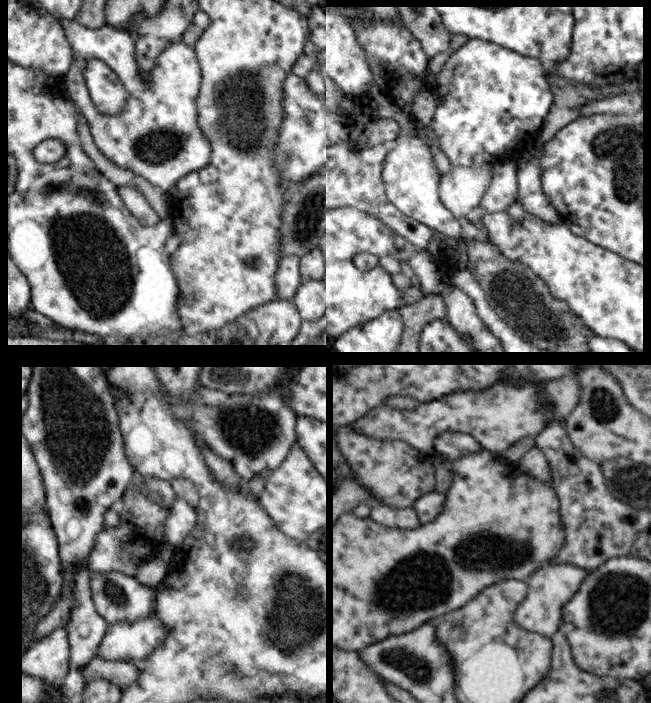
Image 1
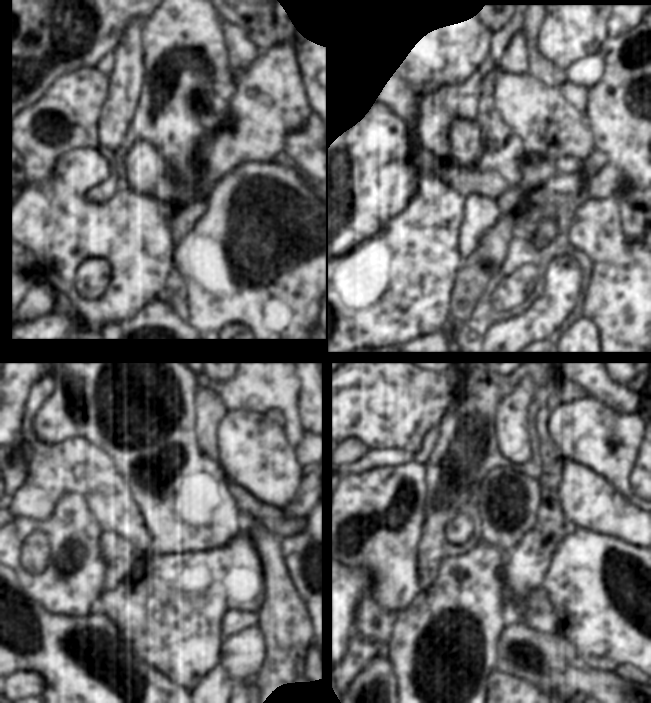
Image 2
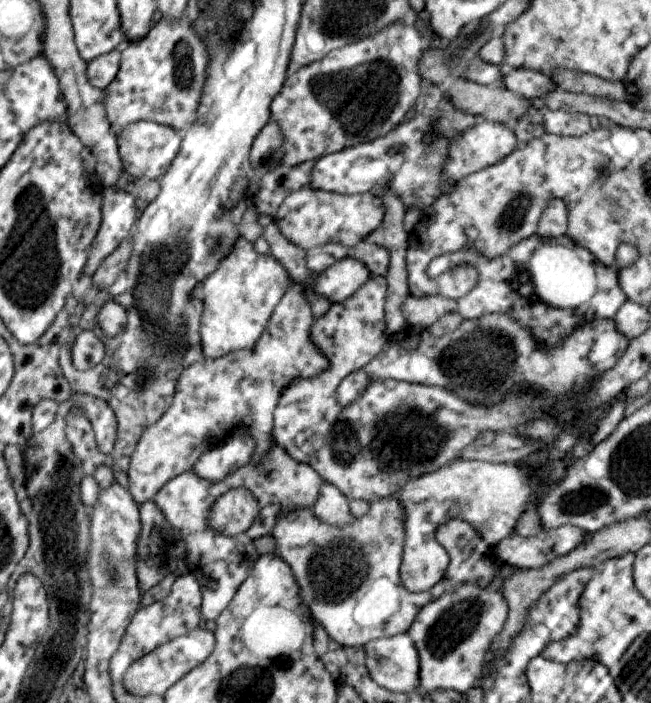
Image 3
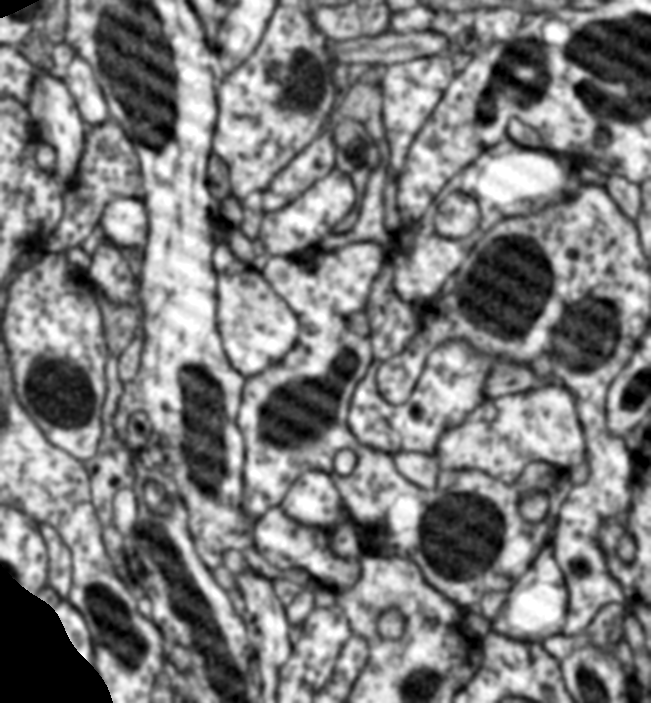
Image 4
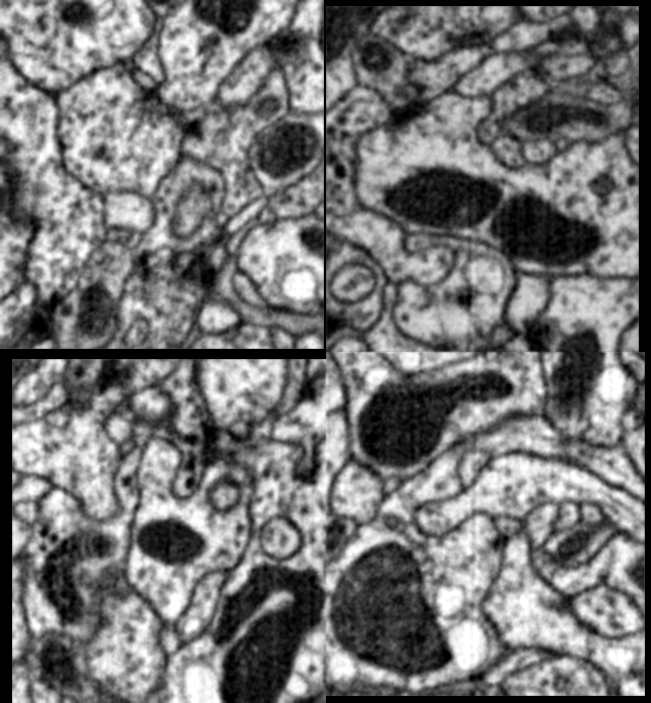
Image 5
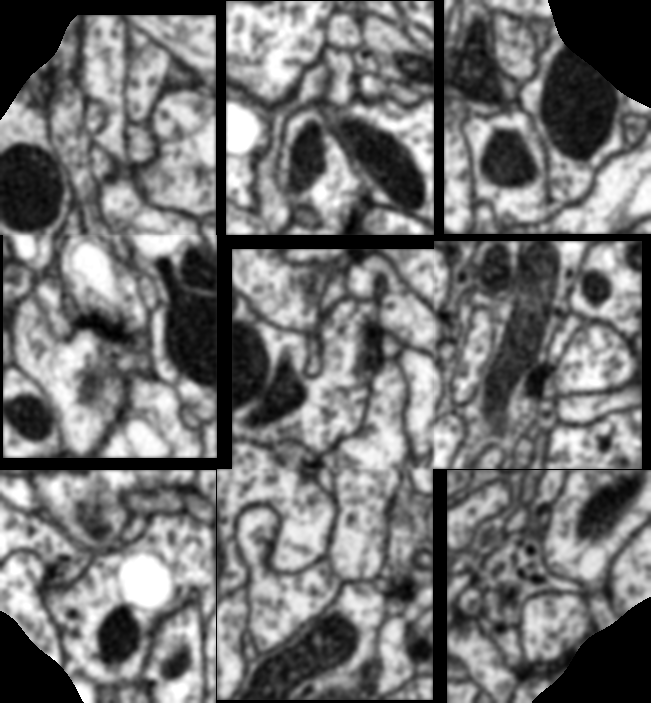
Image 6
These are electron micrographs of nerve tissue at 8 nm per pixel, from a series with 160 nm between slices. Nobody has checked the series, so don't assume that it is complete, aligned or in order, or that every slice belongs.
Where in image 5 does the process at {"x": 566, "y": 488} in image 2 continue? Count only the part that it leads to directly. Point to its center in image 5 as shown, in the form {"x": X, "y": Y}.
{"x": 382, "y": 238}

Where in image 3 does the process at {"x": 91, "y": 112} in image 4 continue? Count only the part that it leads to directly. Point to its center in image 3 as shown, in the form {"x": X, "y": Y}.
{"x": 171, "y": 2}

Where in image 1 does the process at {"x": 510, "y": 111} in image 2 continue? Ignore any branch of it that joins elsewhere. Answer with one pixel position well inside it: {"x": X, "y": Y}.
{"x": 228, "y": 218}

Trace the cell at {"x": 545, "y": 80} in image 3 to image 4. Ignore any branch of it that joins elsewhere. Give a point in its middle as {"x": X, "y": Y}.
{"x": 418, "y": 18}

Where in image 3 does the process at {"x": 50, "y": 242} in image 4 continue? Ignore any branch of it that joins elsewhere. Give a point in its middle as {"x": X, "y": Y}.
{"x": 161, "y": 78}

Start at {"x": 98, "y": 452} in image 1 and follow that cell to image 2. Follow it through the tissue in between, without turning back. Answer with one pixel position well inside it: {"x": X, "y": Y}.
{"x": 168, "y": 608}

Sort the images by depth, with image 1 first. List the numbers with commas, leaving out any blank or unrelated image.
1, 5, 2, 6, 3, 4

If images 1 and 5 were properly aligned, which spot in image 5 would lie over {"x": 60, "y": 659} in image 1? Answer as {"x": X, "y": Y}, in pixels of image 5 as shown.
{"x": 617, "y": 627}

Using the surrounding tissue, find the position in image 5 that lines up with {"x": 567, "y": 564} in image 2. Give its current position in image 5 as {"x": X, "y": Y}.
{"x": 354, "y": 161}

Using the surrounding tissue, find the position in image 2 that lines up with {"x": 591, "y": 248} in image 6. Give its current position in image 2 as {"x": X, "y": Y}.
{"x": 410, "y": 521}

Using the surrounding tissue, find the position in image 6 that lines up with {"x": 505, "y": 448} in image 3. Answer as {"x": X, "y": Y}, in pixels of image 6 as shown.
{"x": 136, "y": 269}

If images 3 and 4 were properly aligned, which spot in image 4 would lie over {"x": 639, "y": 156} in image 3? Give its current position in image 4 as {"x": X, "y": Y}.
{"x": 573, "y": 39}

